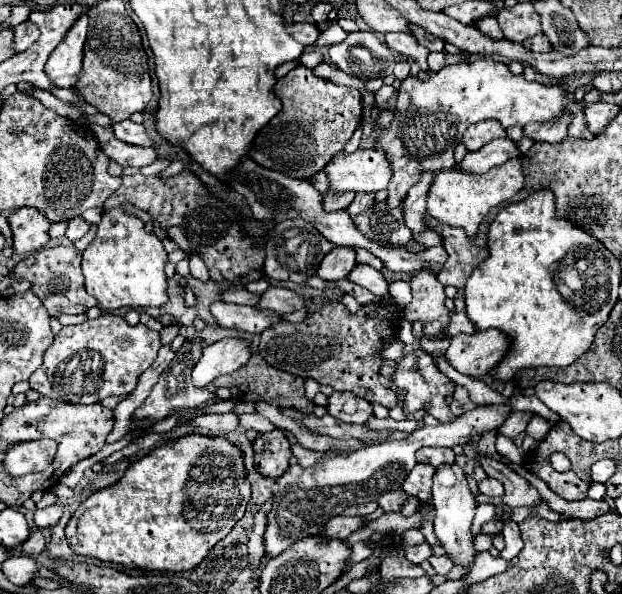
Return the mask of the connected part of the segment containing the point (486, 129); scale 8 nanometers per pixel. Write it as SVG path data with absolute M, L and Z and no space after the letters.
M482 120L482 122L476 122L476 124L468 126L468 130L462 136L462 144L468 150L474 152L474 150L480 150L490 140L502 138L502 136L506 136L506 130L502 128L500 122L496 122L496 120Z

